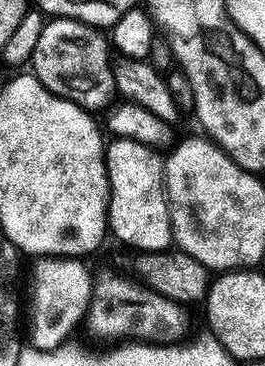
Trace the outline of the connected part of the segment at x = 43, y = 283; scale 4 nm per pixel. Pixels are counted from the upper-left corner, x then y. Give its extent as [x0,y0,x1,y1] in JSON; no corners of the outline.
[26,256,94,350]

